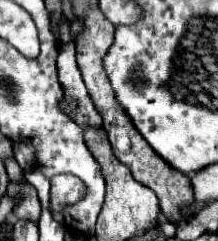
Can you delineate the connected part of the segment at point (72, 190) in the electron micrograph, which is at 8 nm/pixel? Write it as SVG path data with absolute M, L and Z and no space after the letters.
M54 176L50 180L52 188L50 188L50 204L52 204L52 212L54 218L62 224L62 208L64 204L74 204L76 200L84 198L84 186L80 186L80 180L76 176Z

